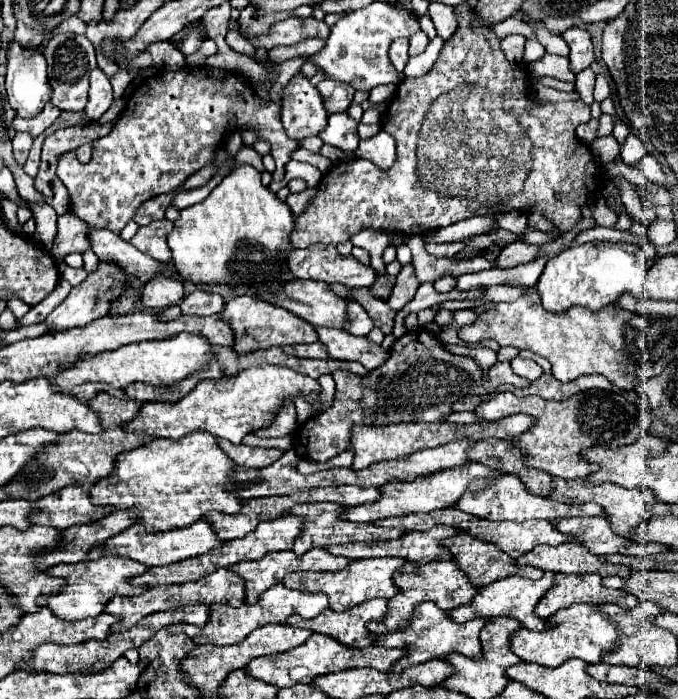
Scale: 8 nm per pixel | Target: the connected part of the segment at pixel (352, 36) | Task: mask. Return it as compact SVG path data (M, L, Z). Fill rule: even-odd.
M373 1L363 9L345 13L341 21L337 21L331 27L323 51L311 55L309 61L319 65L319 69L325 73L327 79L349 83L357 91L371 91L377 85L389 85L401 81L401 75L393 69L387 51L397 37L411 37L417 31L419 31L419 21L411 11L403 9L401 5Z

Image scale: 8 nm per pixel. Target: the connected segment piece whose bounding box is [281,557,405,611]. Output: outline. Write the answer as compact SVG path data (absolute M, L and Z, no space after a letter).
M381 557L381 559L361 559L351 561L349 569L341 569L335 573L317 573L317 571L297 571L289 573L285 581L281 581L287 589L297 589L303 593L325 593L329 597L329 609L333 611L345 611L349 607L361 605L373 597L385 597L391 599L399 593L399 589L393 583L393 573L399 565L405 561L399 557Z

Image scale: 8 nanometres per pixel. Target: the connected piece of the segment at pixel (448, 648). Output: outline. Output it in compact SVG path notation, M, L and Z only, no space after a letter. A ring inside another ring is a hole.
M421 603L417 605L417 609L413 609L413 617L409 617L409 625L405 625L405 629L397 631L397 633L387 633L385 637L375 635L373 637L373 645L381 645L387 649L409 649L409 653L405 653L405 657L401 657L401 661L397 661L397 665L393 665L393 669L389 669L389 673L397 671L401 673L401 669L413 665L413 663L425 663L431 659L439 659L447 653L463 653L471 659L479 659L481 657L481 641L479 641L479 631L481 627L487 623L487 619L471 619L465 623L455 623L449 619L447 611L437 609L437 605L433 603Z

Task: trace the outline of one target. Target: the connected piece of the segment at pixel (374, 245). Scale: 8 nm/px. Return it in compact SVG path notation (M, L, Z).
M361 229L351 237L351 243L361 249L369 249L371 253L371 267L379 275L385 273L385 263L383 263L383 251L389 247L389 233L387 231L377 231L377 229Z

